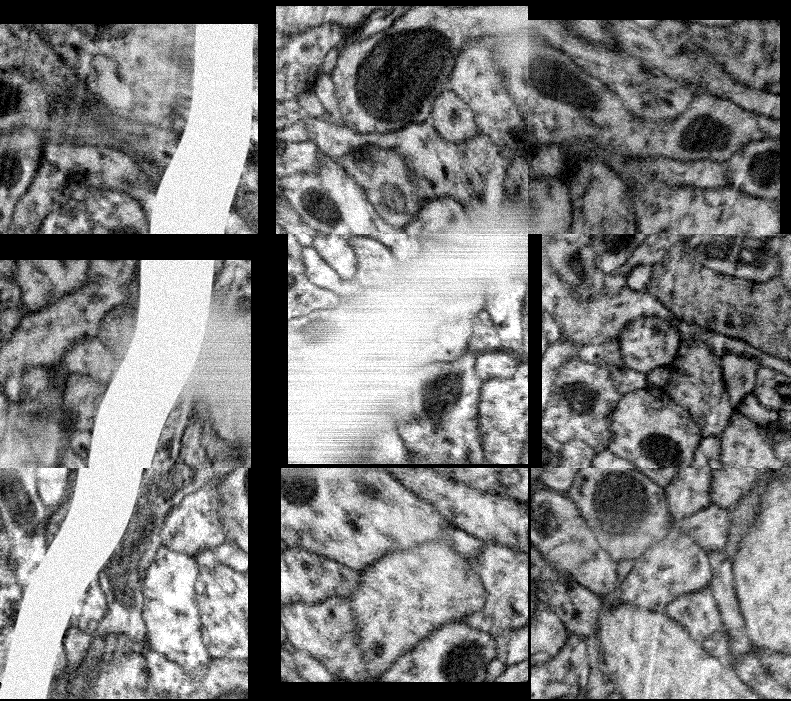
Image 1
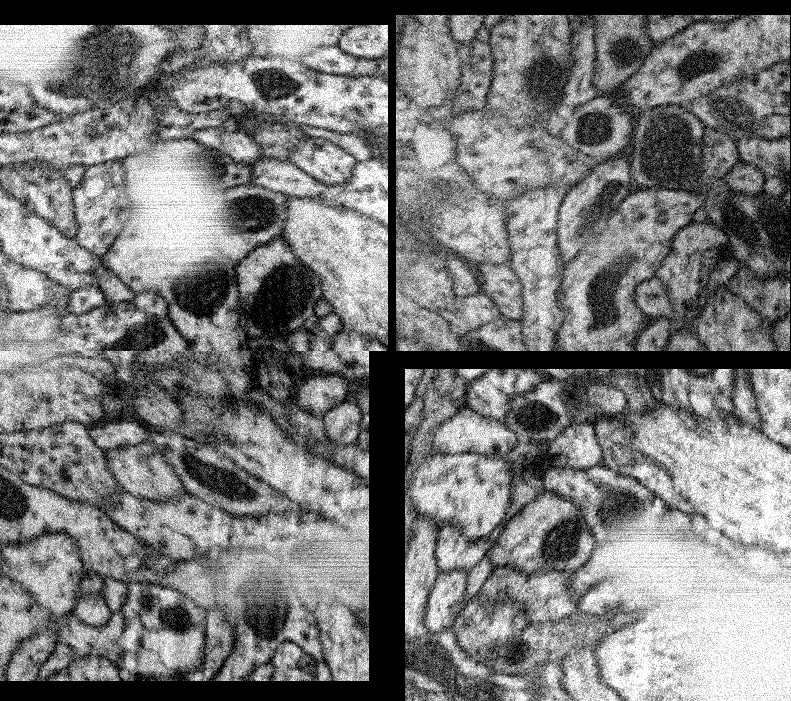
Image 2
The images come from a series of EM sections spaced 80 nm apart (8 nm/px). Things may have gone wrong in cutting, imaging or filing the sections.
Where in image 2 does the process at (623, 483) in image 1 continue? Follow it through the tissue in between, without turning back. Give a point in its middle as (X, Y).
(618, 506)

